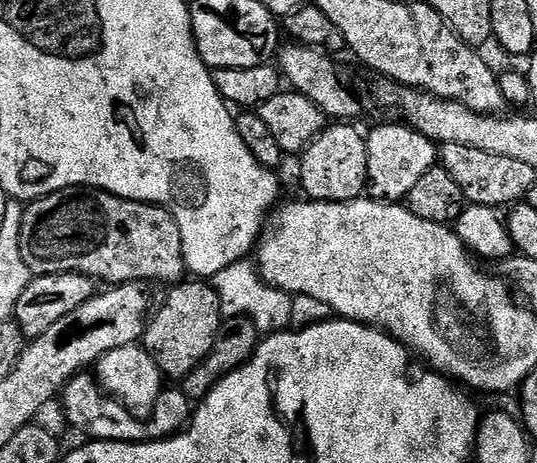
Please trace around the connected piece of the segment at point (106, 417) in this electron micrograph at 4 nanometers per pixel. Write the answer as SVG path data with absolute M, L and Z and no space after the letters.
M88 370L73 376L72 381L64 387L62 407L66 413L67 423L85 428L92 440L134 440L137 442L163 440L176 435L177 432L183 432L188 427L194 411L193 401L188 399L183 387L168 386L160 393L158 402L151 408L149 416L152 417L149 420L143 420L140 417L143 415L129 408L124 400L101 387L97 377Z

